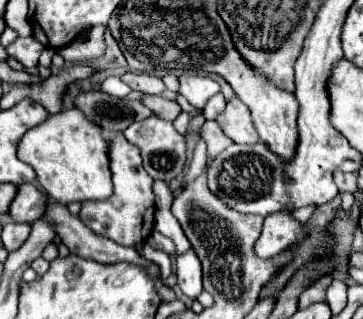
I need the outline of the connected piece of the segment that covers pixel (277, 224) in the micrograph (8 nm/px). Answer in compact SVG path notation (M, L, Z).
M277 212L265 218L263 234L255 242L255 252L259 258L271 258L279 252L301 244L307 238L307 230L301 222L291 218L291 212Z

